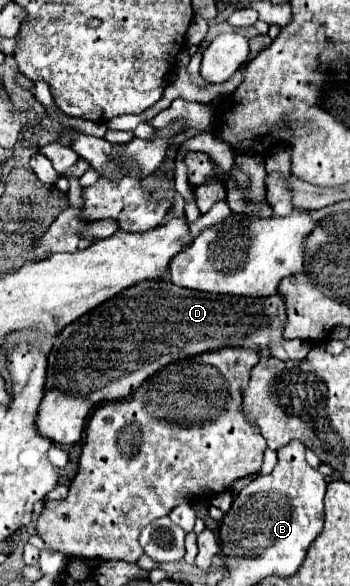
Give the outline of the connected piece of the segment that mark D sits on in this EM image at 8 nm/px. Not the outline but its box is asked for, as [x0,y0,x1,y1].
[36,279,312,447]

